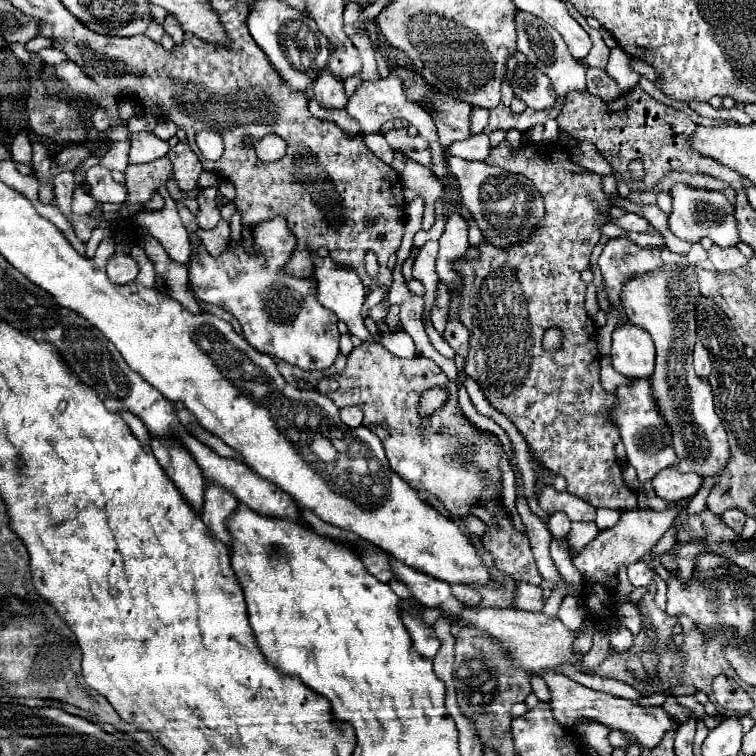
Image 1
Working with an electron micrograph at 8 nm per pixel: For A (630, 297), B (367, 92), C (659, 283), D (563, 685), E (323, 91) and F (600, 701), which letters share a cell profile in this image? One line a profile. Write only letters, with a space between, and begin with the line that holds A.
A C
B
D F
E

